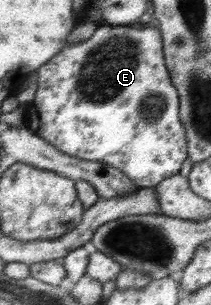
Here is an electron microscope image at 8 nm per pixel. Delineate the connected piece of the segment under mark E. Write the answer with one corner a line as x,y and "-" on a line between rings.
125,24
118,26
99,26
89,39
77,43
67,44
57,55
53,56
45,65
36,69
39,74
38,88
33,101
26,104
28,129
33,134
42,137
49,144
67,155
77,156
87,161
98,161
109,164
122,171
135,185
143,188
153,188
163,179
175,175
181,169
183,161
188,157
186,131
179,115
179,94
166,68
161,32
155,27

